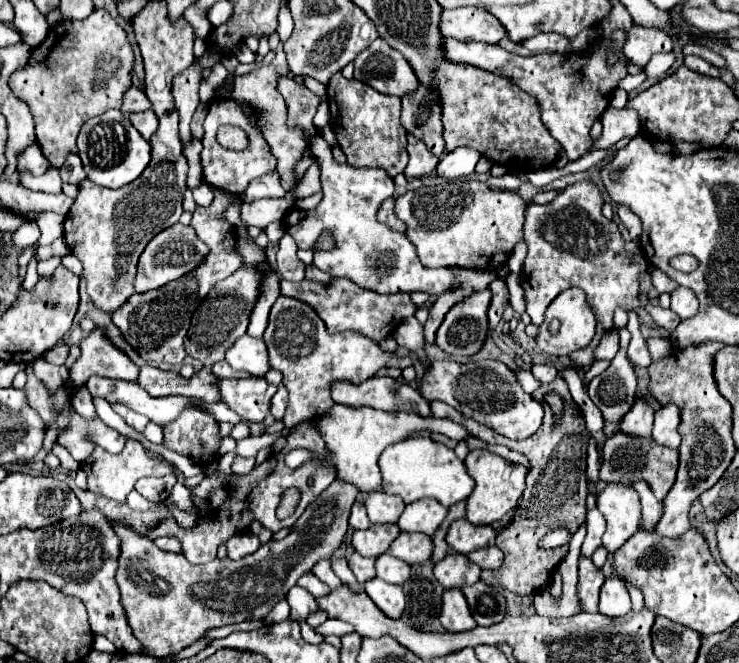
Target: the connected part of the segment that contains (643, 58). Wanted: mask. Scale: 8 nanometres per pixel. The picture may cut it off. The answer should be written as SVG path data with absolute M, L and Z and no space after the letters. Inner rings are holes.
M633 26L623 46L623 56L627 62L633 62L639 68L643 68L653 54L657 52L667 54L671 50L673 50L673 40L667 32L655 30L655 28Z

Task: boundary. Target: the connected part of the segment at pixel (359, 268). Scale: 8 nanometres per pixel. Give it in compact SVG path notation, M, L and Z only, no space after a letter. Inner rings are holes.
M315 136L313 140L313 156L321 164L323 200L315 210L291 210L283 222L299 248L315 248L325 230L333 234L333 248L323 256L313 258L313 264L319 270L335 278L349 278L361 288L381 294L427 292L438 296L451 285L456 288L451 268L425 268L405 234L393 232L389 226L377 222L375 214L379 204L393 196L395 190L393 178L387 176L387 172L379 168L351 168L349 164L337 164L331 156L331 146L321 136Z

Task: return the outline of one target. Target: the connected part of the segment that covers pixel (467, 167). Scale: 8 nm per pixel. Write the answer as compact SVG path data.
M457 148L439 160L437 176L447 178L447 180L469 176L475 172L475 164L479 158L481 154L473 148Z

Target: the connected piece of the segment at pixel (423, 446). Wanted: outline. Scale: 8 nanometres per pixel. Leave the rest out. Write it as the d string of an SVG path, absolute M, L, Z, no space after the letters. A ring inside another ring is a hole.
M411 436L383 450L379 458L379 468L383 474L383 492L401 496L405 504L419 498L435 498L443 506L451 506L459 500L469 498L473 492L473 478L457 454L441 442L423 436Z

